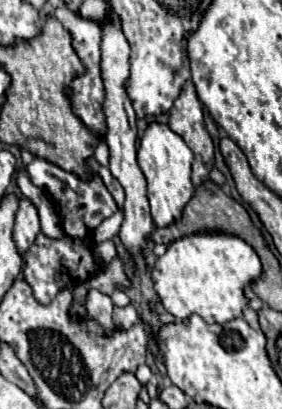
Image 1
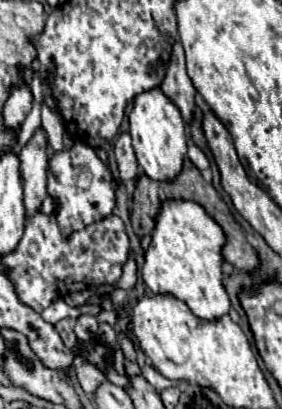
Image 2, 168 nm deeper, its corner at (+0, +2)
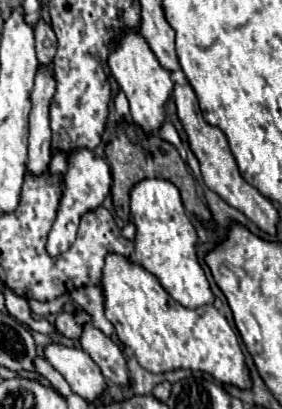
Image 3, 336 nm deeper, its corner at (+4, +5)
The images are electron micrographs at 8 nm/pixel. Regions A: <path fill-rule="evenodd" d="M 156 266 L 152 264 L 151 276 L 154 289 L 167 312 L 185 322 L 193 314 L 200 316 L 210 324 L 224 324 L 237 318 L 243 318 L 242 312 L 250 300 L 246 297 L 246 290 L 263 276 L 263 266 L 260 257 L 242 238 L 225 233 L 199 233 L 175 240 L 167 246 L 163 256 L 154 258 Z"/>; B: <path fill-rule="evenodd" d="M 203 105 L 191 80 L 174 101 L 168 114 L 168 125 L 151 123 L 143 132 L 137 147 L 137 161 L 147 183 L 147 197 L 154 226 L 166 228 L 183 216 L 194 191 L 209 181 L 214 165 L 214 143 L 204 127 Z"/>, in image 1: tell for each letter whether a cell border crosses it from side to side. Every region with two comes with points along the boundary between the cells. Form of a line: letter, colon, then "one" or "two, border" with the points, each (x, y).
A: one
B: two, border (166, 125), (188, 146), (193, 154), (190, 179), (195, 188)

